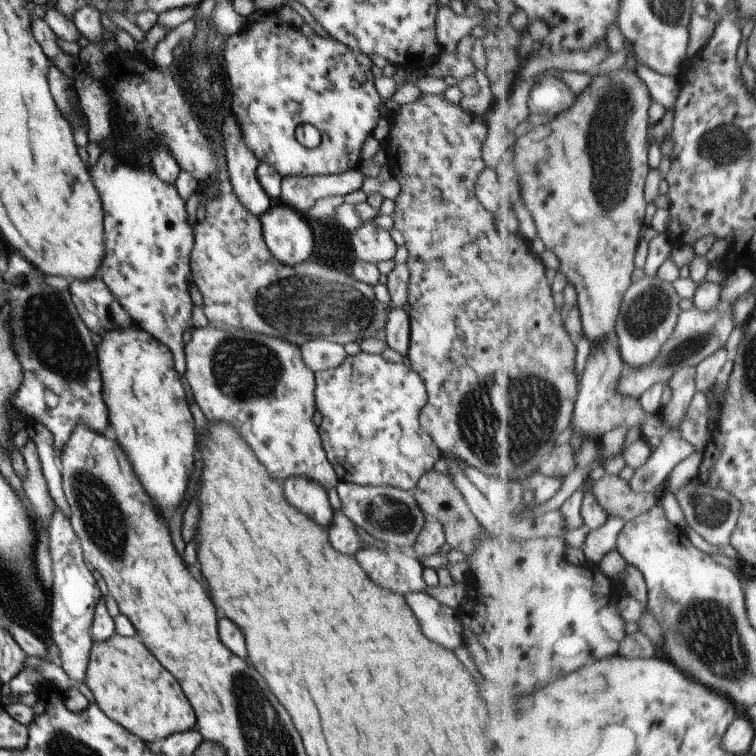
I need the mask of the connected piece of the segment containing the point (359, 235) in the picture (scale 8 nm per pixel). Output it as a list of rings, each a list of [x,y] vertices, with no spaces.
[[[374,221],[360,226],[351,237],[358,261],[377,265],[395,257],[398,246],[389,232],[377,226]]]

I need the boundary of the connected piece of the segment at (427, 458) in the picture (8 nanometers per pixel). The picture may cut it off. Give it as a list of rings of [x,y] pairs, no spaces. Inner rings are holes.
[[[375,353],[349,356],[338,367],[315,373],[315,409],[322,415],[319,434],[328,462],[339,481],[364,487],[391,487],[412,492],[418,480],[443,454],[434,440],[420,427],[419,415],[427,402],[422,380],[406,363],[384,360]]]

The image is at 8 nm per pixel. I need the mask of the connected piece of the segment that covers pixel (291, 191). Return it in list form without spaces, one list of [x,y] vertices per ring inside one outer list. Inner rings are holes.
[[[359,169],[329,176],[290,176],[281,180],[279,201],[305,216],[318,200],[348,195],[362,187],[366,176]]]

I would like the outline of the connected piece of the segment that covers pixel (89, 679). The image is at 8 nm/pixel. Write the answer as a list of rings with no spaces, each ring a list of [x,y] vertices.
[[[114,634],[109,640],[94,643],[87,668],[85,684],[94,695],[95,704],[100,711],[142,741],[158,747],[171,735],[196,728],[195,711],[176,678],[158,663],[158,660],[145,648],[138,635],[124,637]]]

